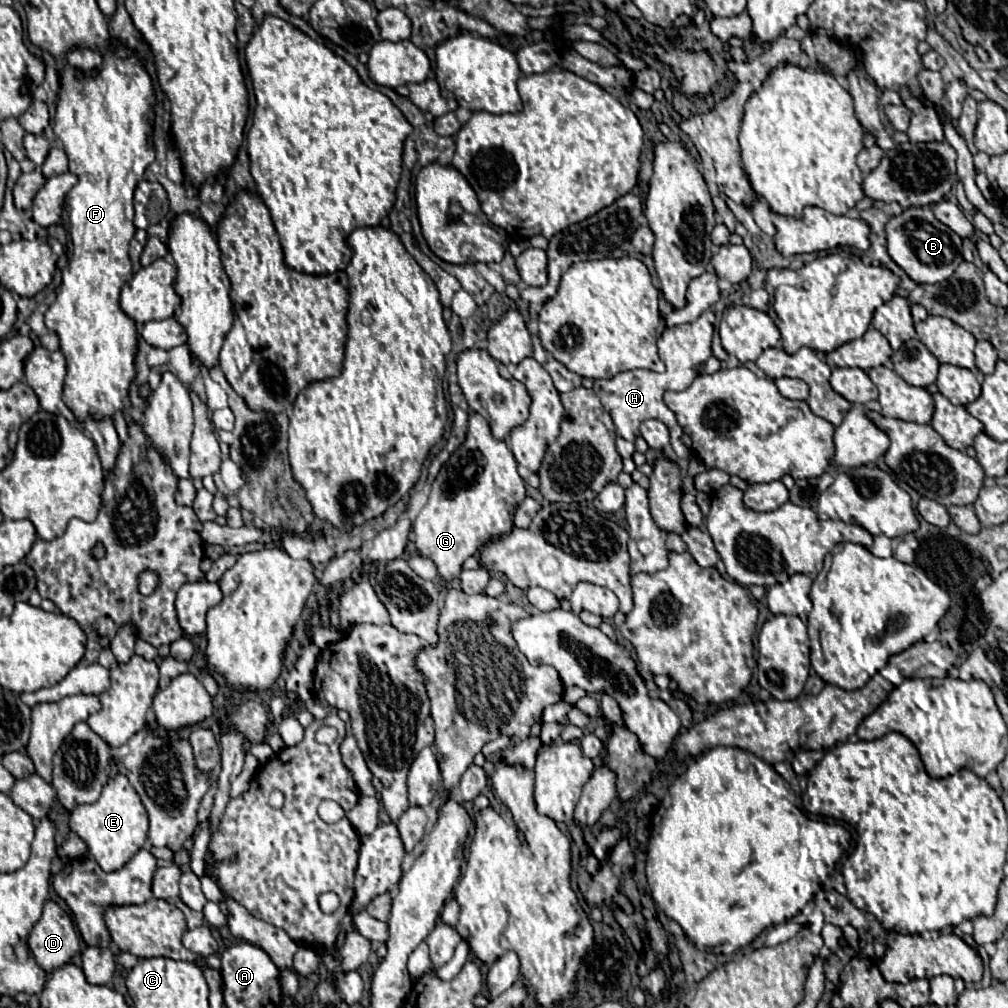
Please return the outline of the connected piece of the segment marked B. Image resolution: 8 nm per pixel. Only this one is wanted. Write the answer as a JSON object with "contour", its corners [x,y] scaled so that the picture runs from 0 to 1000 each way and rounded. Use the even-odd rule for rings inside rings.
{"contour":[[[901,207],[895,213],[889,213],[879,223],[879,237],[881,237],[881,251],[883,255],[897,267],[897,271],[915,283],[935,281],[938,279],[950,261],[954,261],[954,237],[942,229],[938,223],[931,221],[923,207]]]}

